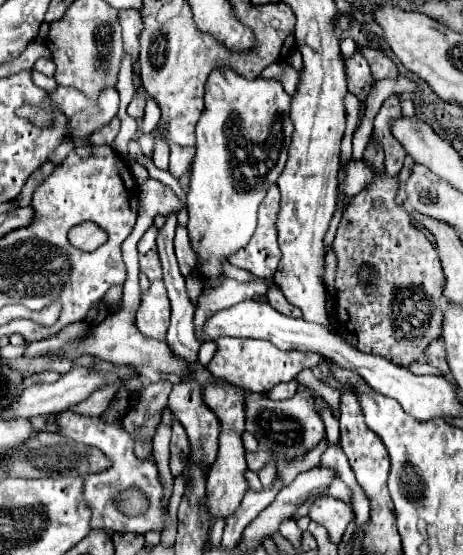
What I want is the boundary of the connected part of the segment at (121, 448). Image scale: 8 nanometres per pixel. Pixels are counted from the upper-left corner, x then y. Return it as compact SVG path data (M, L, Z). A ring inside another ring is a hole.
M70 409L54 415L52 421L46 421L48 425L56 425L60 435L74 439L76 443L84 443L90 447L98 447L110 461L112 465L102 471L102 473L88 473L84 475L84 487L82 487L82 495L86 505L92 509L92 517L90 517L90 527L92 529L106 529L106 531L124 531L124 533L138 533L138 535L146 535L148 531L158 531L162 533L166 529L166 519L168 519L168 505L164 505L164 485L160 481L160 473L156 467L154 457L150 455L148 459L138 459L134 455L134 439L132 435L122 427L122 419L114 419L112 423L108 423L106 419L102 419L102 415L98 417L88 417L88 415L80 415L74 413ZM130 485L140 487L150 501L150 509L144 515L138 517L126 517L122 515L116 505L114 505L114 495Z

